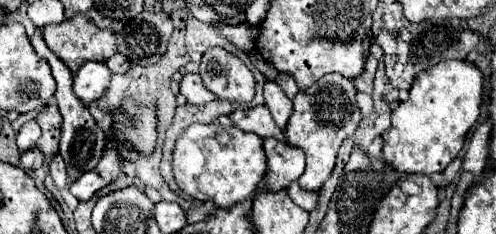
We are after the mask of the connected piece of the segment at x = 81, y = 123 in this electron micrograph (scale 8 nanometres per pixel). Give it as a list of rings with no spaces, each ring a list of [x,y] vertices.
[[[36,27],[36,33],[30,37],[32,41],[32,47],[34,51],[44,57],[50,67],[52,67],[52,75],[58,83],[58,89],[56,89],[56,103],[58,103],[58,109],[60,109],[60,115],[62,115],[62,131],[60,131],[60,155],[64,157],[64,163],[66,163],[66,171],[68,171],[68,179],[70,181],[76,181],[78,177],[82,177],[84,173],[96,169],[102,153],[104,153],[104,133],[100,131],[100,127],[96,125],[94,117],[90,115],[88,107],[74,95],[72,91],[72,73],[70,69],[46,47],[44,39],[42,39],[42,27]]]

